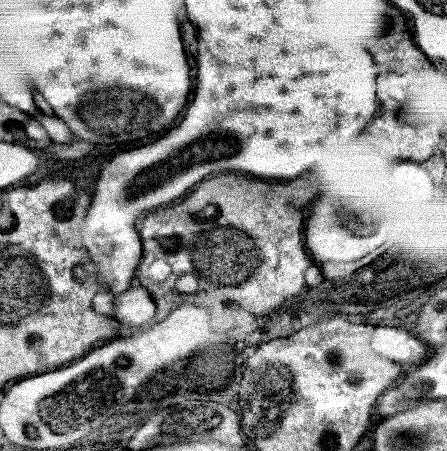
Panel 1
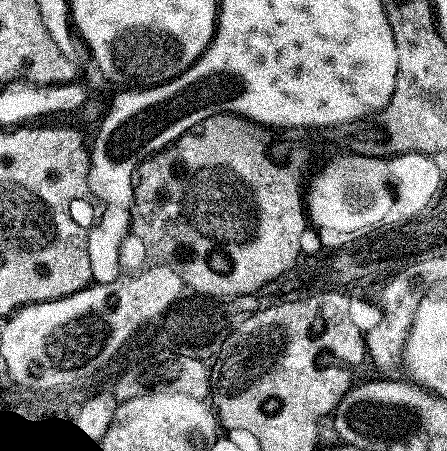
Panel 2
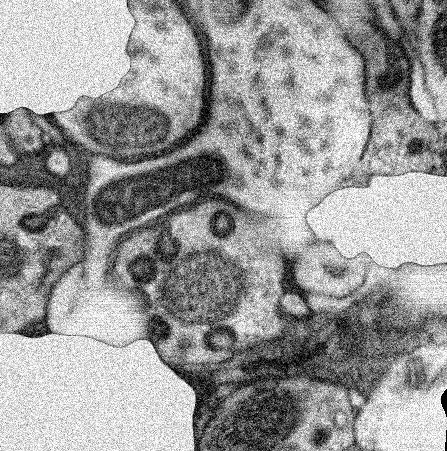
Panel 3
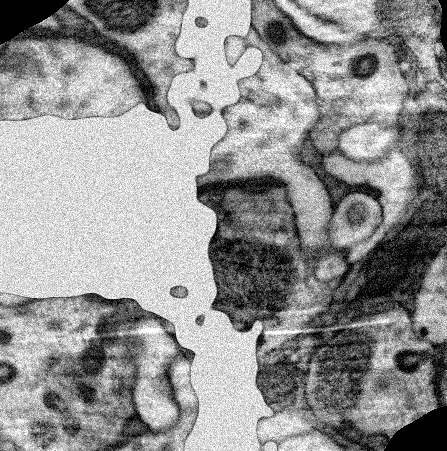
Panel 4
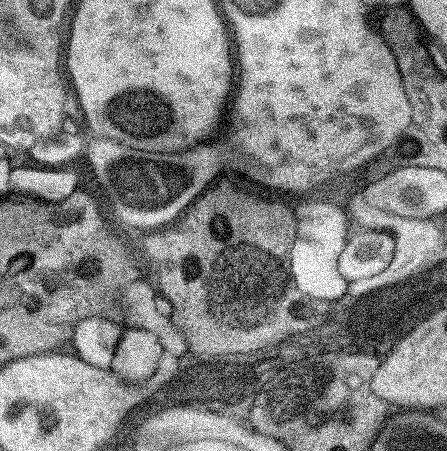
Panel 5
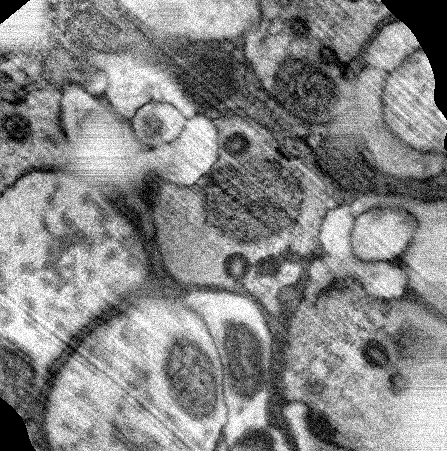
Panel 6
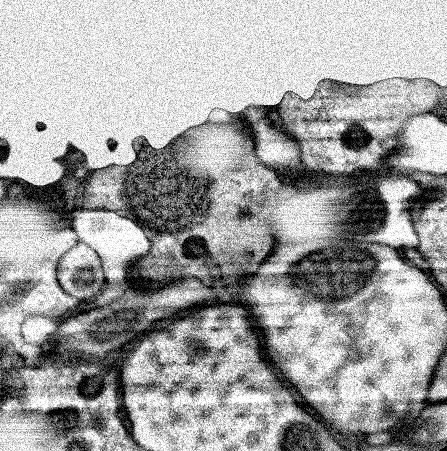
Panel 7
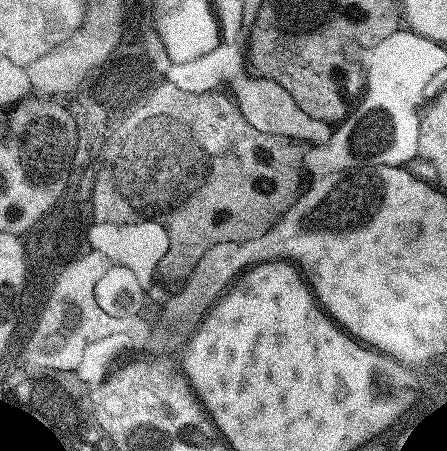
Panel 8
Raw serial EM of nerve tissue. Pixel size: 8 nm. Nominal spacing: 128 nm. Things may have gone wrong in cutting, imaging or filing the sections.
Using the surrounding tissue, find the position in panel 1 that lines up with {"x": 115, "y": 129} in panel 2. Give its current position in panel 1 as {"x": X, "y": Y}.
{"x": 110, "y": 189}

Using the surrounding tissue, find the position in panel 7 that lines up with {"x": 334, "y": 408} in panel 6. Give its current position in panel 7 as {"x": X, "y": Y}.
{"x": 392, "y": 137}

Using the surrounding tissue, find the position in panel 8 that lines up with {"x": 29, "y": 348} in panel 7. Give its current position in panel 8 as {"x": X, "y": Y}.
{"x": 97, "y": 374}

